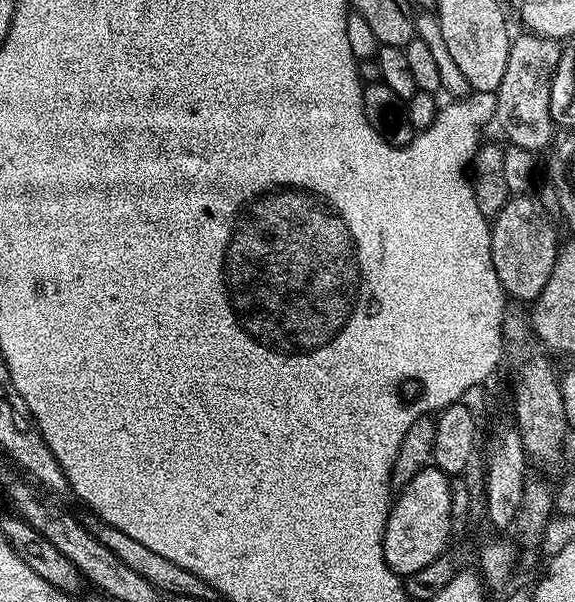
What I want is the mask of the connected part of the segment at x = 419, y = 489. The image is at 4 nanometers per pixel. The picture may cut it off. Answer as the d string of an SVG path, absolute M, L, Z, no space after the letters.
M434 464L426 466L409 484L398 491L387 518L383 551L385 564L393 573L406 576L421 572L425 564L433 564L448 549L447 538L451 532L451 484L452 479Z

